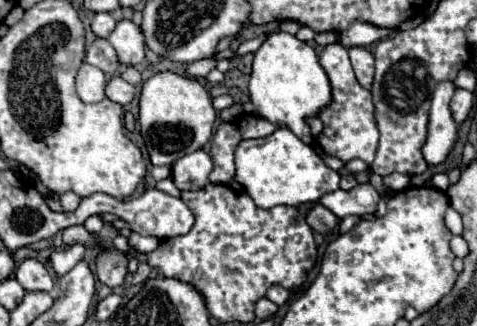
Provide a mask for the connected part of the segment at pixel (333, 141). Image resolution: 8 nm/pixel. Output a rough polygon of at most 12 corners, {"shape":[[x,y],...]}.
{"shape":[[328,44],[320,64],[332,104],[318,144],[342,162],[372,164],[380,132],[370,90],[348,48]]}

